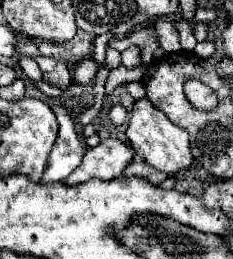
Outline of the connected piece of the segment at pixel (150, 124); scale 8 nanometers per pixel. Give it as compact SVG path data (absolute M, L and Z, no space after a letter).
M141 99L133 107L129 129L127 129L127 139L129 139L129 145L133 147L133 151L147 165L151 165L157 171L163 171L167 175L175 175L175 173L187 171L193 165L193 155L189 151L189 133L183 131L181 127L173 125L167 119L167 115L163 115L163 111L159 111L157 107L153 107L149 103L149 99Z

